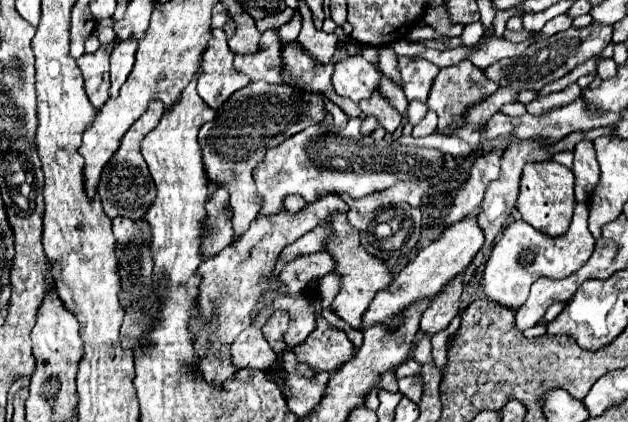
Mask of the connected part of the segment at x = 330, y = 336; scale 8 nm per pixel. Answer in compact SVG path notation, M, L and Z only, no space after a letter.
M311 300L311 304L317 308L317 328L311 336L305 338L305 342L301 342L291 350L295 350L299 362L309 364L311 368L315 368L315 372L331 374L355 356L355 348L343 332L327 326L327 322L319 316L321 312L319 300L317 302Z

